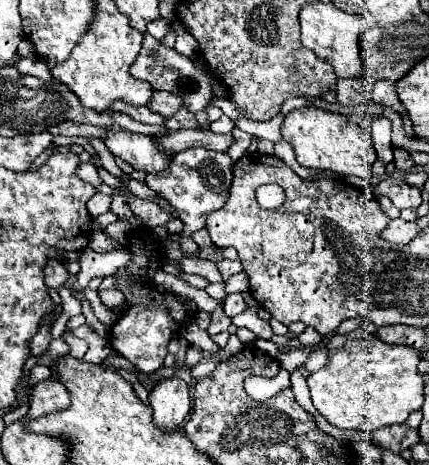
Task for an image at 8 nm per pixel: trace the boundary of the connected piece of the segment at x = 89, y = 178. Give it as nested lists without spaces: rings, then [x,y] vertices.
[[[84,162],[78,166],[78,178],[82,178],[84,182],[90,182],[92,186],[100,186],[102,180],[98,178],[98,172],[96,172],[96,166],[92,162]]]

